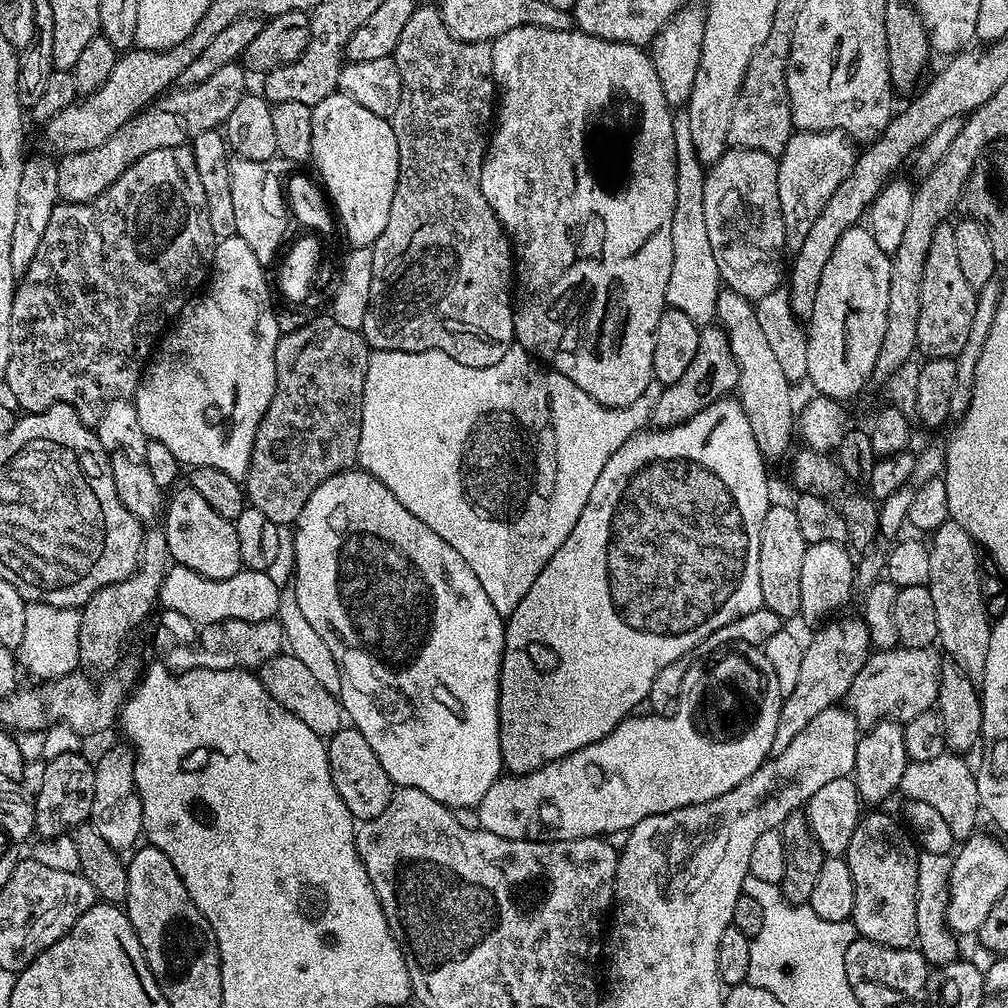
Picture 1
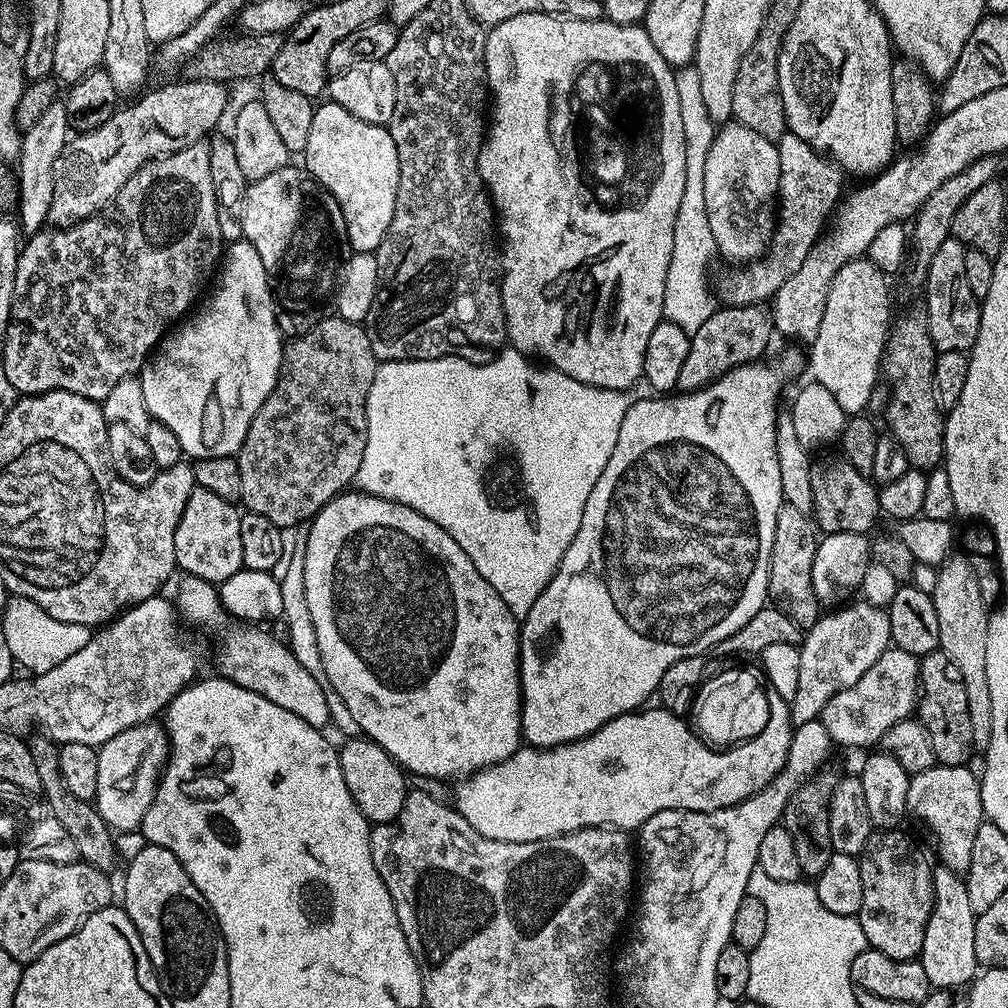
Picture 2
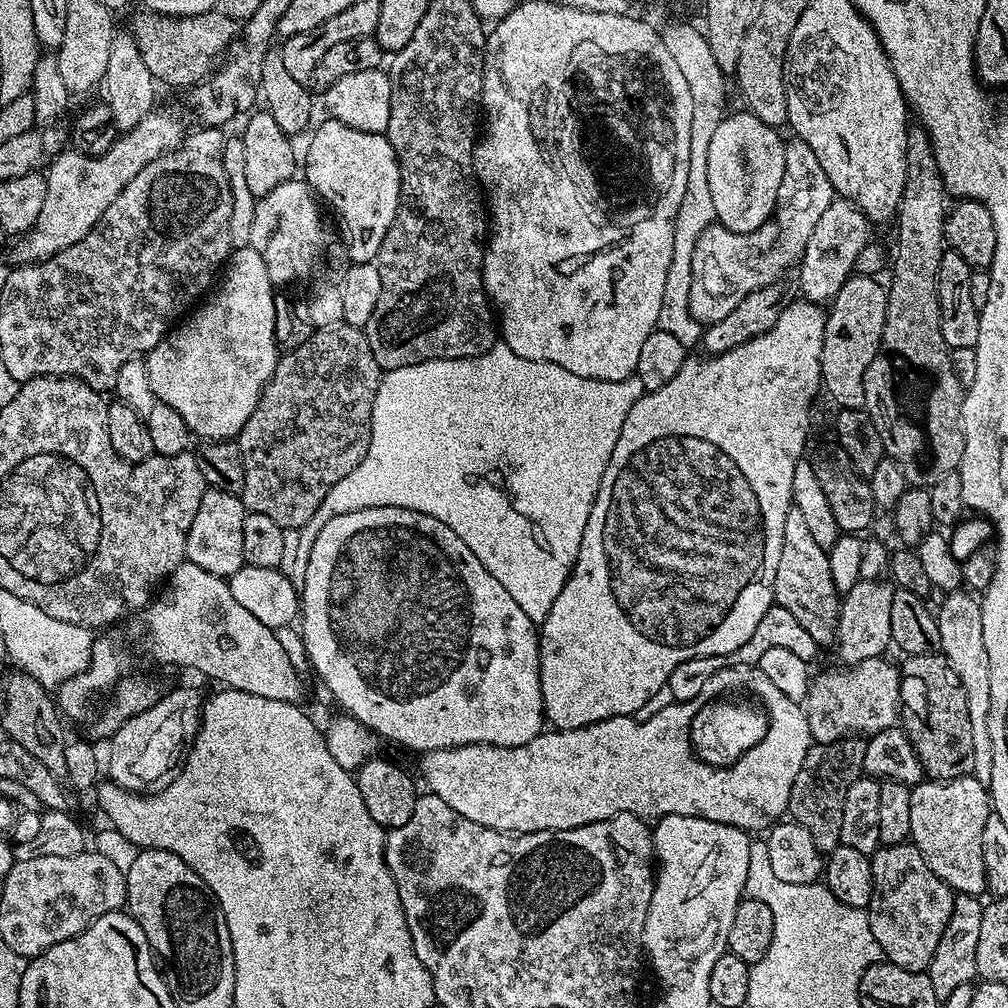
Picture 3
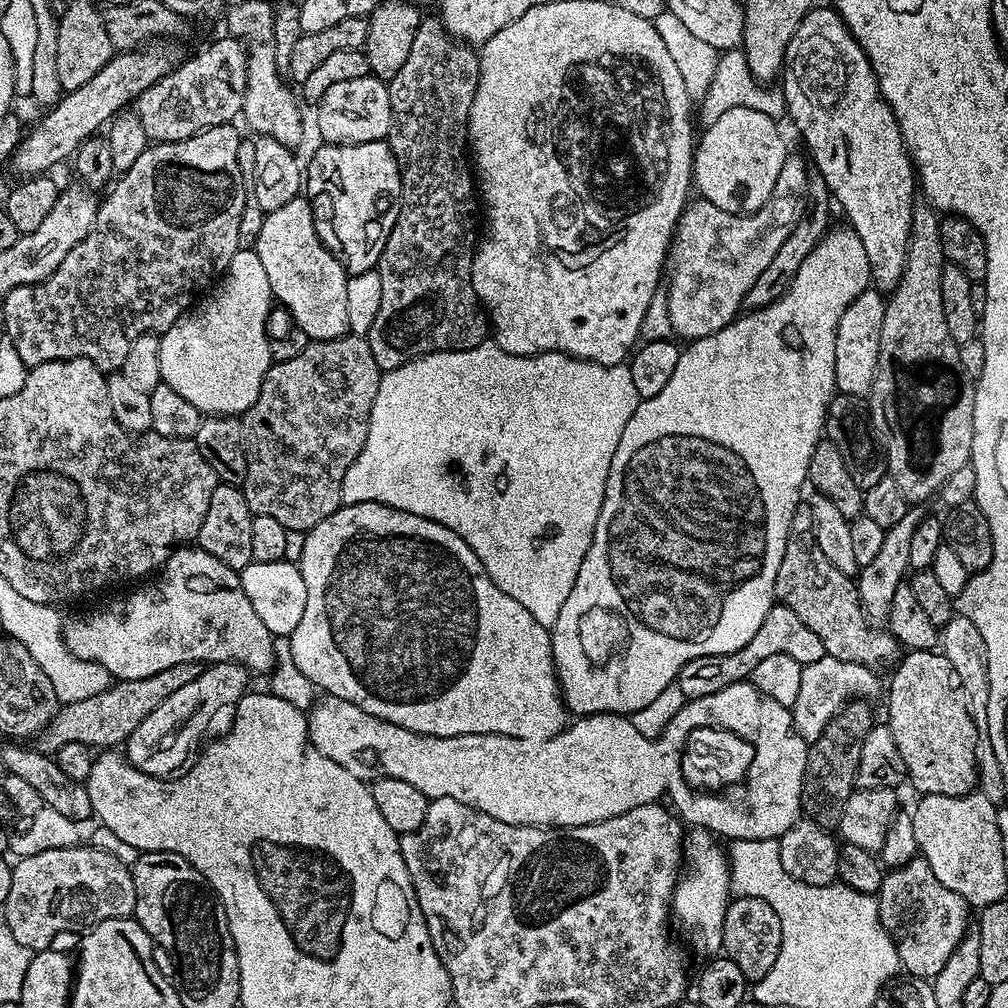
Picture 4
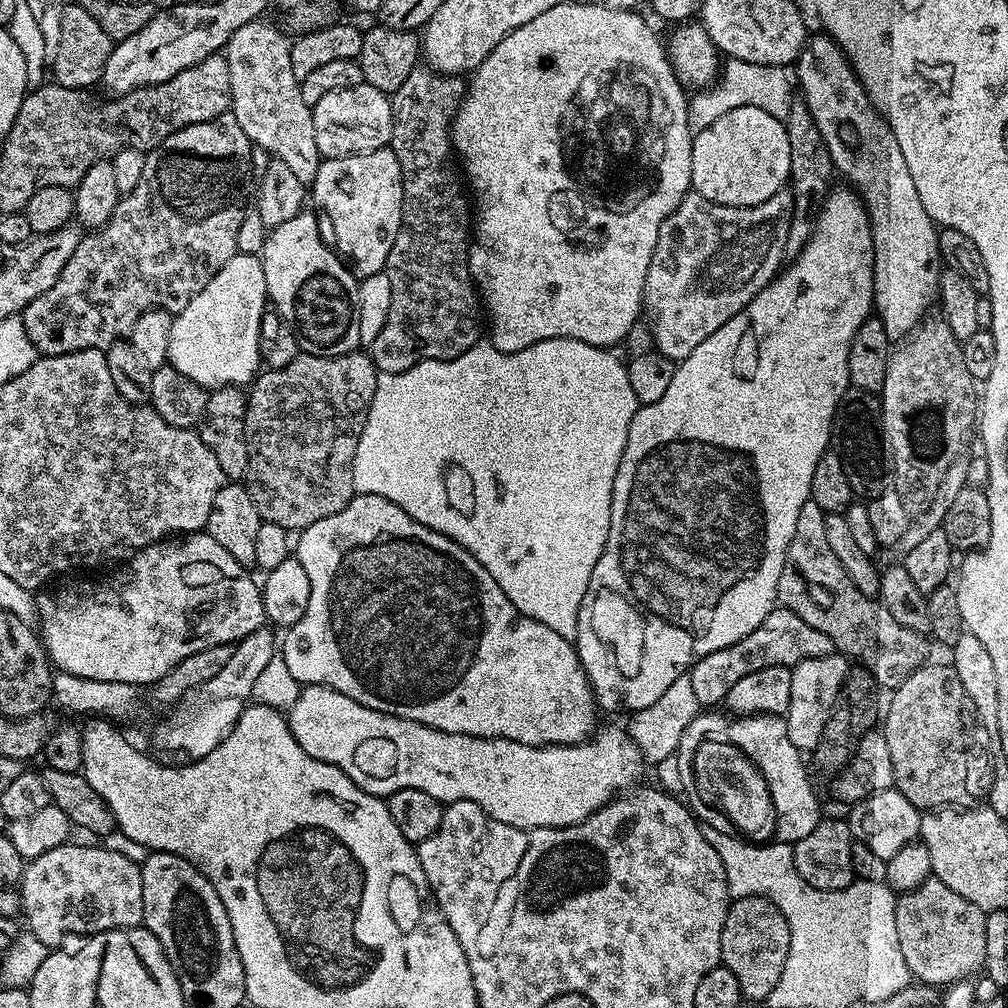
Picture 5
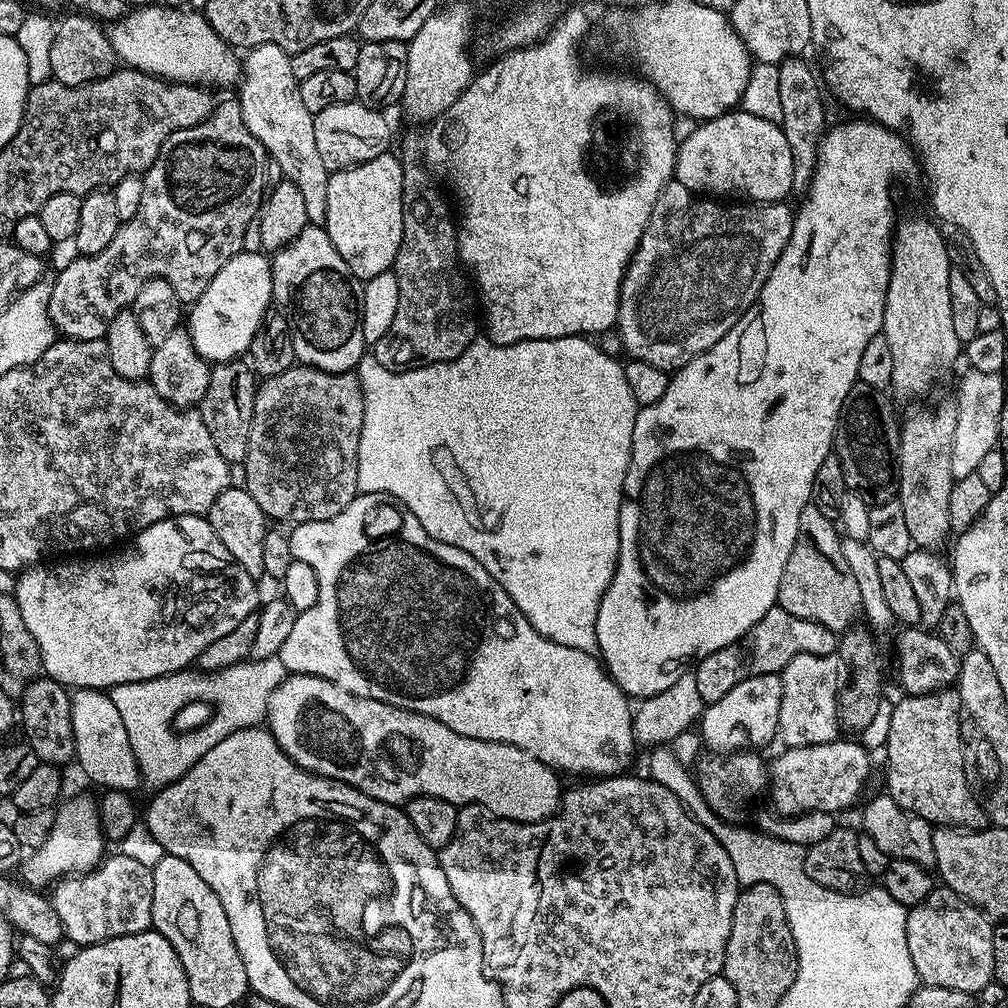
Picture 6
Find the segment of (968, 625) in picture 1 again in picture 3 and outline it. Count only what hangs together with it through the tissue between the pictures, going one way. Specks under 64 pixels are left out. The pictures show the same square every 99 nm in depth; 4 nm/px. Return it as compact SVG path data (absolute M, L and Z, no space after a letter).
M957 590L947 593L944 603L935 613L940 639L940 652L948 659L948 664L958 674L958 682L962 682L962 690L966 690L966 710L970 710L970 734L974 734L974 772L978 782L987 785L990 782L992 769L992 743L988 729L990 714L990 666L992 660L986 658L986 642L982 642L982 610L979 599L971 591Z

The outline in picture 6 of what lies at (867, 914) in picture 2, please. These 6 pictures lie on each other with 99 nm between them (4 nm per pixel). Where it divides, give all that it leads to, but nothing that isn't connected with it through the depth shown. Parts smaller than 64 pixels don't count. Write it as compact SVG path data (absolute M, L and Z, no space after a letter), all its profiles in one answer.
M943 886L933 887L922 902L908 909L906 918L906 946L910 946L910 958L914 958L917 977L930 986L981 993L993 981L993 927L989 917L957 892Z

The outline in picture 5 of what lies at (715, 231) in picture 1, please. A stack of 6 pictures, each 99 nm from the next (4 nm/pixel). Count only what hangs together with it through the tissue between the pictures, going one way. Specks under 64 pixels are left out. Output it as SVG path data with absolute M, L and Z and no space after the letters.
M740 106L737 109L730 110L728 114L723 114L716 122L711 123L706 130L692 138L692 153L690 154L690 174L692 175L691 191L702 194L702 198L706 198L710 202L718 202L722 206L738 206L745 208L746 206L758 206L762 202L766 202L776 191L785 187L789 183L788 175L790 174L790 138L786 138L786 130L784 129L784 121L771 117L764 110L760 110L755 106Z

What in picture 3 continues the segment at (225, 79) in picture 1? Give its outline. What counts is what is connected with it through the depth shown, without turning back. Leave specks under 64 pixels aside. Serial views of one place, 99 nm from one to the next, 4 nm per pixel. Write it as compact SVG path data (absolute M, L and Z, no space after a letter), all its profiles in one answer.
M157 107L147 114L129 132L123 133L101 156L87 156L75 150L58 153L46 168L46 202L42 206L42 214L38 214L38 222L29 232L15 241L16 249L12 256L17 265L39 264L54 254L66 250L66 246L74 246L106 214L110 202L122 194L122 190L154 158L173 152L179 144L183 144L186 127L176 112L167 112Z

